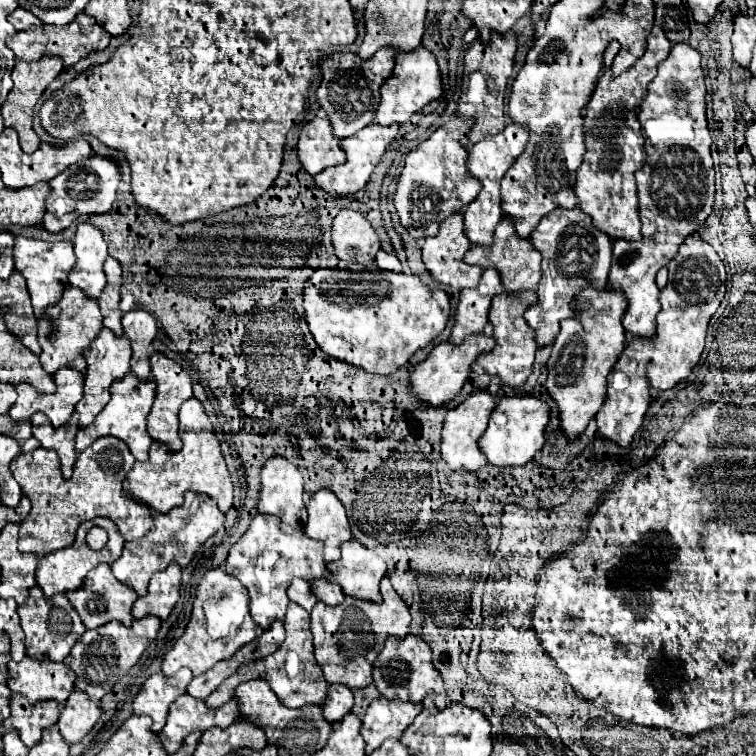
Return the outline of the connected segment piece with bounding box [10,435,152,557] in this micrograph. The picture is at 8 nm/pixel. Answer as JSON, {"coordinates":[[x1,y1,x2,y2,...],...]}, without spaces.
{"coordinates":[[110,435,96,439,86,451,78,453,74,475,70,479,62,479,58,455,54,455,54,451,46,451,44,447,40,447,26,455,18,455,12,461,14,465,10,463,10,469,18,479,24,495,32,501,30,515,20,523,18,549,44,557,52,551,70,547,70,543,74,543,78,525,98,515,110,517,118,525,120,535,126,541,134,541,146,535,152,529,148,507,134,501,130,503,130,499,122,497,122,479,126,479,126,471,130,471,134,461,136,459,126,443]]}

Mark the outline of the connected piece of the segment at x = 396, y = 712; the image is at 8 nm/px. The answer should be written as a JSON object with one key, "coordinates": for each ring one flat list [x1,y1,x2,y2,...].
{"coordinates":[[382,697,374,699,362,719,362,729,360,729,360,733,366,741,366,753,372,753,390,737,398,739,402,735,402,731,416,719,420,709,422,709,422,703,406,703,402,699,382,699]]}

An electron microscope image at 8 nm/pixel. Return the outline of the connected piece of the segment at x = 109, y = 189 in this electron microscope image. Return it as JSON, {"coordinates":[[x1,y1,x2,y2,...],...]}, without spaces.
{"coordinates":[[92,153,90,157,82,159,82,163,74,163,74,167,66,167,62,175,56,175,50,181,52,193,46,197,46,215,42,223,44,229,48,229,50,233,58,233,70,227,80,215,110,211,116,199,118,183,120,183,120,171,110,157]]}

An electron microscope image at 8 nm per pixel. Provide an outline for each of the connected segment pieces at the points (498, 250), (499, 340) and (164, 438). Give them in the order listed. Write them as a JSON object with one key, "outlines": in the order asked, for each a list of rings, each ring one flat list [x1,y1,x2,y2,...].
{"outlines":[[[502,217,502,221,496,227,494,233,494,243,490,247,470,247,464,255,466,263,470,265,480,265,482,269,498,269,502,275,502,285,508,293,516,293,522,289,536,289,540,281,540,255,534,251,534,245,530,239,524,239,516,233,512,217]],[[502,291,492,299,490,323,494,323,496,347,490,353,482,353,478,357,478,363,484,367,484,371,488,375,500,377,502,385,520,387,532,373,534,353,536,353,538,345,534,343,534,329,524,319,524,311,534,301,536,301,536,291,526,291,526,295,518,295,518,299,510,299,510,295,506,295,506,291]],[[154,353,150,357,150,367,152,367,152,377,158,383,158,389,156,389,156,401,148,415,148,433,152,439,166,443,172,451,178,451,182,447,182,441,178,437,178,409,186,399,192,397,192,379,182,369,180,363,166,357,164,353]]]}

